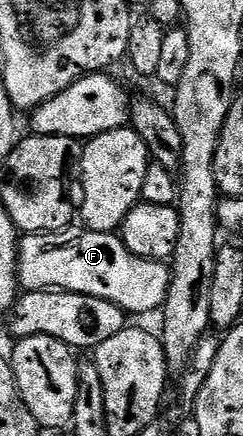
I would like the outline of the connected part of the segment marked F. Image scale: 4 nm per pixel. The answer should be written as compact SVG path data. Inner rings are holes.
M86 229L27 233L19 240L19 286L28 291L72 291L101 297L125 313L145 314L162 308L169 293L171 269L166 262L137 257L118 234Z

